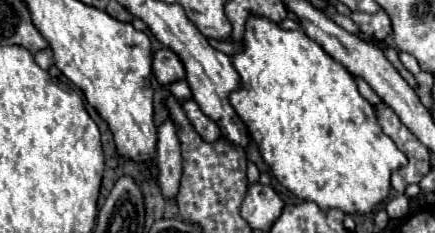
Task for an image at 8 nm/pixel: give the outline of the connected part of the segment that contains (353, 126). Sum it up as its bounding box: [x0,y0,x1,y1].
[229,16,407,214]

